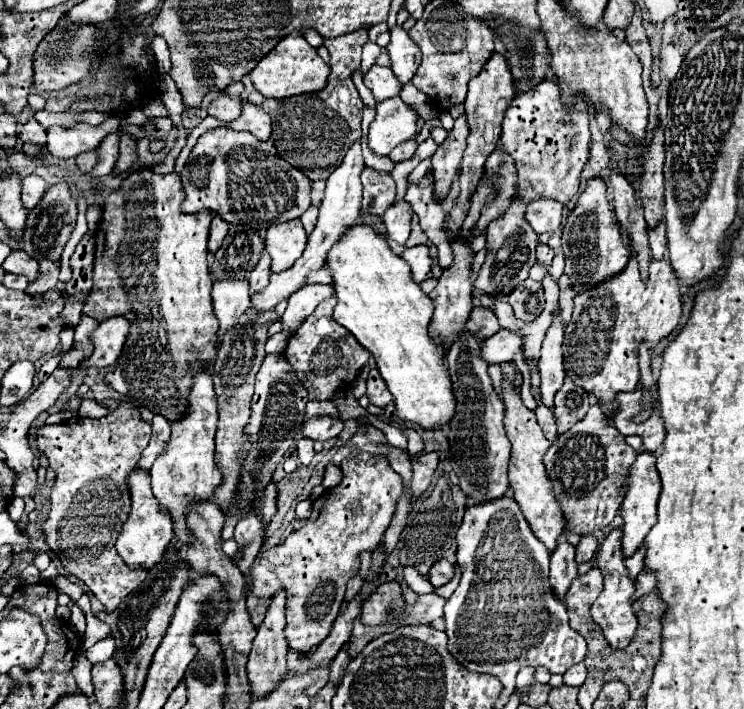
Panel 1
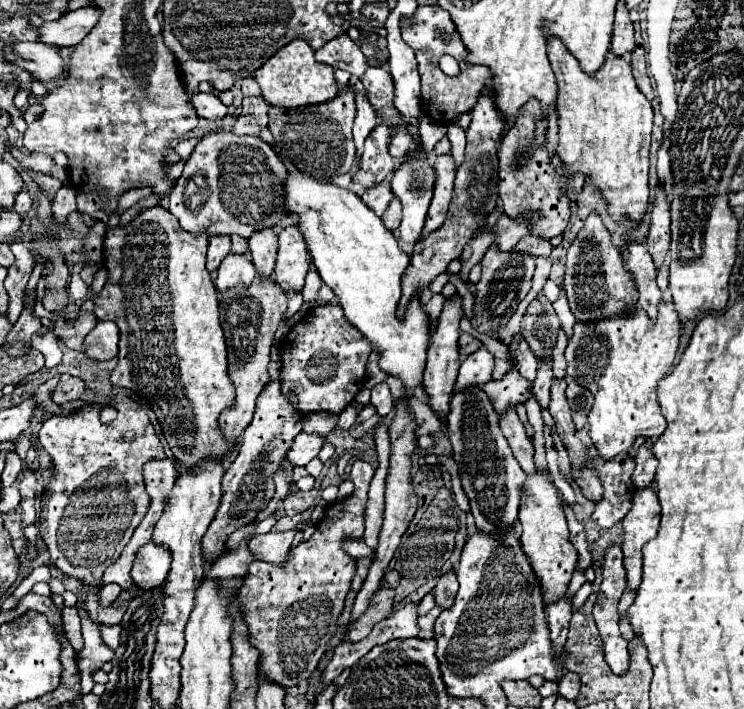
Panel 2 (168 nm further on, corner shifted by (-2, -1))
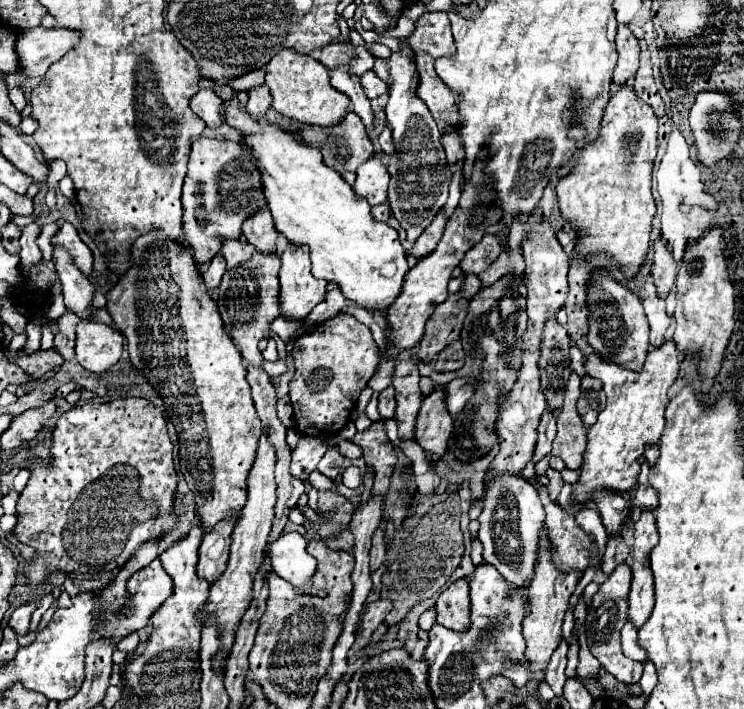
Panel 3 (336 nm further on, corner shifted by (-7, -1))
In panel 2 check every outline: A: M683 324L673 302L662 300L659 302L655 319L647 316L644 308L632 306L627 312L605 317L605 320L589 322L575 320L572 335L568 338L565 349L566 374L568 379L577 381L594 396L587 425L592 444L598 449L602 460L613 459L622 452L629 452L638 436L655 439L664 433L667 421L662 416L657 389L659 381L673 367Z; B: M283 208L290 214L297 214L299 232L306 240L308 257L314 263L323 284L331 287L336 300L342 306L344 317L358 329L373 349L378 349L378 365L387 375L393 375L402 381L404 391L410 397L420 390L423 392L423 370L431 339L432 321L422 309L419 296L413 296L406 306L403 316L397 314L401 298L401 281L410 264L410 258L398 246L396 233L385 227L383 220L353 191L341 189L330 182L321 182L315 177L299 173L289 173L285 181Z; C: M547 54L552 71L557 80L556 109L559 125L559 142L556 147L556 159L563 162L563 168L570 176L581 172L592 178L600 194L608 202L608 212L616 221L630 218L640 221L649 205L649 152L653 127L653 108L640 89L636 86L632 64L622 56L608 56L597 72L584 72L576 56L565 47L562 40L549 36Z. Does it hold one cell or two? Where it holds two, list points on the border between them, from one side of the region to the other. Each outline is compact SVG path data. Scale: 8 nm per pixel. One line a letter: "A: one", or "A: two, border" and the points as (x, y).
A: one
B: one
C: one

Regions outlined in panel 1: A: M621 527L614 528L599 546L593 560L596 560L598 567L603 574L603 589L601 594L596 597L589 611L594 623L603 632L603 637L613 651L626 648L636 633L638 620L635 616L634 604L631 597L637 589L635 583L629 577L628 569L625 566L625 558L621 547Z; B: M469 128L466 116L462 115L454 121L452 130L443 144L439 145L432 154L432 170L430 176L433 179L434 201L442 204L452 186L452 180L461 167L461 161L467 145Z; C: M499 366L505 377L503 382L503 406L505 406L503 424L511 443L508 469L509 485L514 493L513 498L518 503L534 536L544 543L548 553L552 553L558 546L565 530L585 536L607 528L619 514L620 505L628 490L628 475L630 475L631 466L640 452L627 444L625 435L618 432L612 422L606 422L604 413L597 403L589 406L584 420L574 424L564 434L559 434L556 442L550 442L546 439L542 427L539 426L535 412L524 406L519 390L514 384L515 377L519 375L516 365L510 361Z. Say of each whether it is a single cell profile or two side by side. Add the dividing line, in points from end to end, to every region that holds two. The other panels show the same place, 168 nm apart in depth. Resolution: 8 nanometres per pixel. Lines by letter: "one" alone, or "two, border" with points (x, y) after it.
A: one
B: one
C: two, border (553, 443), (543, 456), (543, 465), (550, 477), (553, 492), (561, 507), (566, 529)

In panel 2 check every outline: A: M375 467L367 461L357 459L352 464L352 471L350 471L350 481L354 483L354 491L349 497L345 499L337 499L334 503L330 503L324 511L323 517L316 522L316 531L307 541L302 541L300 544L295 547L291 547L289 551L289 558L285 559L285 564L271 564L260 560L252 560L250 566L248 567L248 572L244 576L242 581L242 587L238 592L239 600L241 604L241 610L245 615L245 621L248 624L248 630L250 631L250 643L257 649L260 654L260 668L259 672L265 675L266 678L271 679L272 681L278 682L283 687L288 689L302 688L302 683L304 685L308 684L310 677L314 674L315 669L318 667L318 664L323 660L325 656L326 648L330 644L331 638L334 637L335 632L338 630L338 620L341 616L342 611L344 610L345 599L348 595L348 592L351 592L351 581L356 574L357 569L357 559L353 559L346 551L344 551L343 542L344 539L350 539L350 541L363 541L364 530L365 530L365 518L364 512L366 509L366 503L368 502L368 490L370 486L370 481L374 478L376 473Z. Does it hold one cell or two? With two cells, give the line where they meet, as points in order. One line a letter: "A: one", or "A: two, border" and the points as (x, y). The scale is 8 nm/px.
A: one

